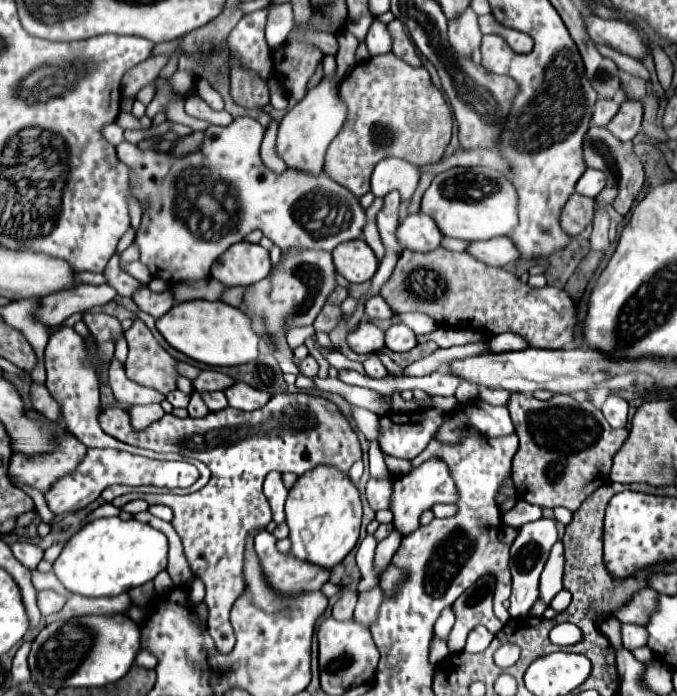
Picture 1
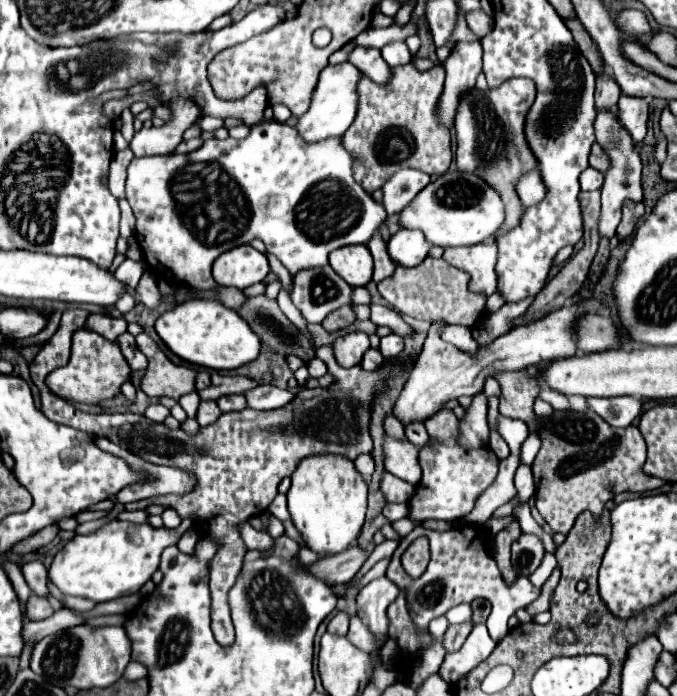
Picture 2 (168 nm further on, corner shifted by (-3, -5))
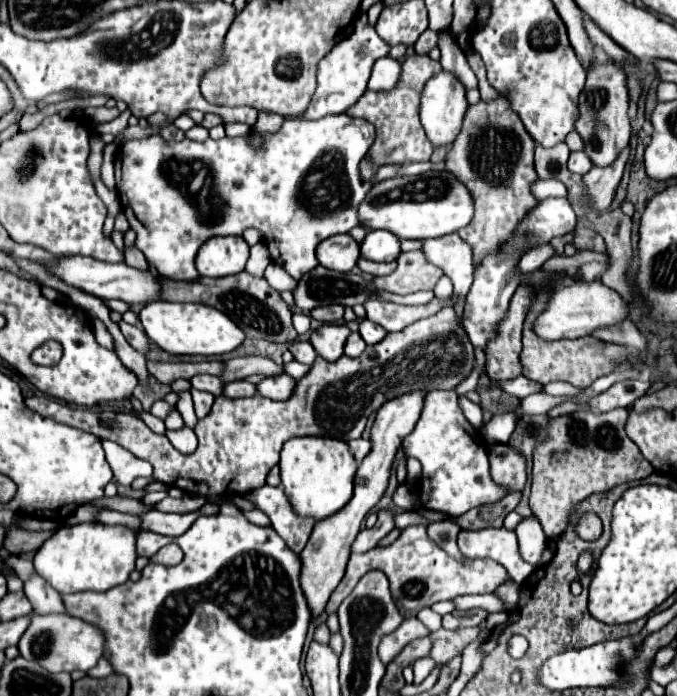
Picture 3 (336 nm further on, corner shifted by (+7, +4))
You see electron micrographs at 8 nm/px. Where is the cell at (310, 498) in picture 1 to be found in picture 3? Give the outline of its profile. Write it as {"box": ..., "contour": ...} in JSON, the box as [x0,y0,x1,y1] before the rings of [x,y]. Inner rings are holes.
{"box":[280,437,358,521],"contour":[[[294,437],[284,443],[280,453],[282,489],[290,499],[296,515],[322,521],[340,511],[352,499],[354,475],[358,463],[354,461],[346,443],[328,437]]]}

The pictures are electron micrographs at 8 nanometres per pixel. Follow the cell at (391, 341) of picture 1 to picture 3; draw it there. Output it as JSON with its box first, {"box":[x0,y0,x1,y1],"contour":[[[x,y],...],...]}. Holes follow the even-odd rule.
{"box":[360,319,386,345],"contour":[[[364,319],[364,321],[360,321],[360,335],[368,345],[376,345],[386,337],[386,329],[378,327],[376,323],[372,323],[368,319]]]}

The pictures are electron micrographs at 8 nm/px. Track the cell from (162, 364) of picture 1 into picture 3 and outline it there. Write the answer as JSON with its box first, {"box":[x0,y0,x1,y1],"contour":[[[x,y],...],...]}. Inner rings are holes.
{"box":[148,361,222,385],"contour":[[[148,361],[148,371],[160,381],[170,385],[176,379],[192,379],[198,373],[220,375],[222,363],[204,361],[204,363],[164,363],[164,361]]]}

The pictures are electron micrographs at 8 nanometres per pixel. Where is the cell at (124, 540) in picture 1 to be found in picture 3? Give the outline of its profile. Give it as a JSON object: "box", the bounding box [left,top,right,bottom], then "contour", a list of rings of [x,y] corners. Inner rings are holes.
{"box":[34,523,138,593],"contour":[[[80,523],[74,527],[62,527],[36,551],[34,569],[60,593],[108,591],[126,583],[134,571],[138,557],[136,535],[138,531],[126,525]]]}

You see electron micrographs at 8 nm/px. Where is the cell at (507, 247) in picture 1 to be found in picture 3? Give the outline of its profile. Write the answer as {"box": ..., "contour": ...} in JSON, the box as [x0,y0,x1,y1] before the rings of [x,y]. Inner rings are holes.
{"box":[422,233,474,327],"contour":[[[450,233],[438,239],[426,239],[422,251],[436,267],[440,267],[452,279],[456,297],[454,311],[458,315],[458,325],[462,327],[466,295],[470,291],[470,283],[474,281],[474,259],[470,245],[464,243],[458,233]]]}

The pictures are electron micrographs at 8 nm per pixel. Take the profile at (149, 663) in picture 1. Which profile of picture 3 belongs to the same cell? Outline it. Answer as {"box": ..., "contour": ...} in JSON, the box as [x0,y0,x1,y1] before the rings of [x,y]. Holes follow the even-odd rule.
{"box":[88,659,114,677],"contour":[[[100,659],[98,665],[88,673],[90,677],[106,677],[106,675],[112,675],[114,673],[114,667],[108,659]]]}

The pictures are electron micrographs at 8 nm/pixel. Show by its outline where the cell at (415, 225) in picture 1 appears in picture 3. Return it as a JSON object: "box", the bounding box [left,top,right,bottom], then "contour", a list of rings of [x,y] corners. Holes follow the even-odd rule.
{"box":[360,231,402,261],"contour":[[[370,231],[366,239],[360,245],[362,257],[372,259],[372,261],[396,261],[402,245],[396,235],[390,235],[390,231]]]}

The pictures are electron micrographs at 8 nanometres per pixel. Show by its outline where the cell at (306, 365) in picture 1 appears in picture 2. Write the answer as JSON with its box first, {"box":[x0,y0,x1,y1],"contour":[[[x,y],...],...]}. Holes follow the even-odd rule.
{"box":[306,358,326,378],"contour":[[[312,358],[312,360],[306,364],[306,368],[308,368],[308,372],[310,372],[312,378],[320,378],[320,376],[326,374],[326,364],[324,364],[320,358]]]}

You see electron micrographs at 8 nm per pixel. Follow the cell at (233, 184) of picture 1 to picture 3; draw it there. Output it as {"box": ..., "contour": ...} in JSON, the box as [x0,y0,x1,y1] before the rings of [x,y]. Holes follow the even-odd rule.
{"box":[114,113,374,281],"contour":[[[346,113],[328,115],[318,121],[292,117],[284,119],[282,127],[274,133],[250,129],[250,135],[244,137],[224,137],[220,141],[206,139],[204,143],[192,139],[174,143],[164,141],[160,135],[152,135],[142,141],[128,141],[120,147],[114,163],[116,189],[122,211],[126,219],[132,221],[130,229],[136,233],[136,247],[162,277],[184,281],[198,279],[200,273],[194,261],[206,239],[216,235],[242,235],[252,227],[262,233],[262,241],[266,243],[272,261],[284,267],[294,279],[300,279],[318,265],[316,247],[320,241],[338,233],[348,233],[352,227],[360,225],[358,203],[366,199],[372,183],[366,183],[360,177],[358,165],[372,141],[374,127],[366,119],[354,119]],[[252,135],[262,139],[260,149],[250,145],[248,137]]]}

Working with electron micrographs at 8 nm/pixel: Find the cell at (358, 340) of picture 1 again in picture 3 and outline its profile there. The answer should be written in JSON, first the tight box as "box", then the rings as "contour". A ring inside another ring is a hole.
{"box":[310,325,350,361],"contour":[[[322,325],[320,329],[312,331],[310,343],[326,361],[336,361],[344,355],[344,345],[350,335],[346,325]]]}

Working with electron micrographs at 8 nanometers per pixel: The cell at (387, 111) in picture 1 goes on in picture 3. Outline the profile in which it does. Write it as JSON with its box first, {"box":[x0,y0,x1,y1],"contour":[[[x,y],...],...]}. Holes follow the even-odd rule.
{"box":[346,53,440,165],"contour":[[[412,53],[410,57],[404,59],[402,63],[402,73],[394,89],[390,91],[366,91],[358,103],[354,103],[346,115],[350,117],[362,117],[370,121],[376,127],[376,139],[368,151],[368,159],[376,165],[404,165],[404,163],[414,163],[414,161],[428,161],[434,145],[430,139],[426,139],[426,133],[420,125],[418,119],[418,105],[420,105],[420,93],[424,83],[434,77],[440,71],[440,61],[432,61],[428,55],[418,55]]]}

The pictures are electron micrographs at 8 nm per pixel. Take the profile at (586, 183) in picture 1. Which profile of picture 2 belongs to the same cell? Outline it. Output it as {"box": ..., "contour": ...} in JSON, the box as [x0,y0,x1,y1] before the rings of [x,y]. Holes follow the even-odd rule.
{"box":[580,168,604,190],"contour":[[[586,168],[582,174],[580,174],[580,186],[582,190],[598,190],[602,188],[604,184],[604,174],[594,170],[594,168]]]}

